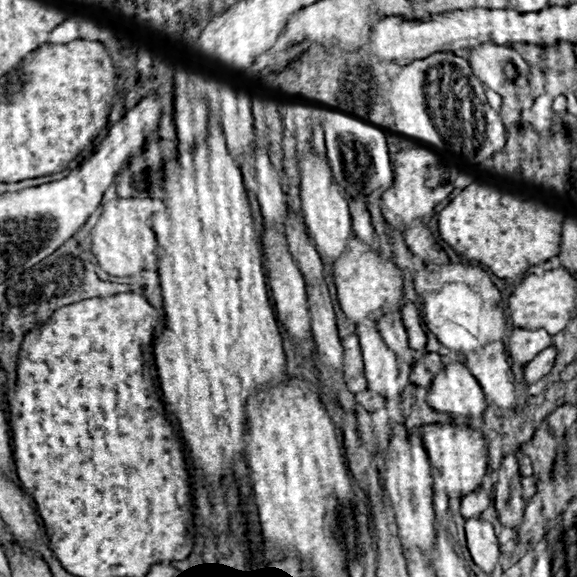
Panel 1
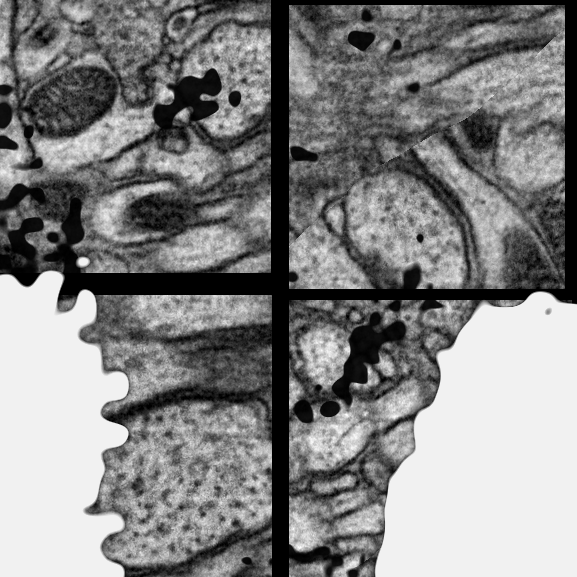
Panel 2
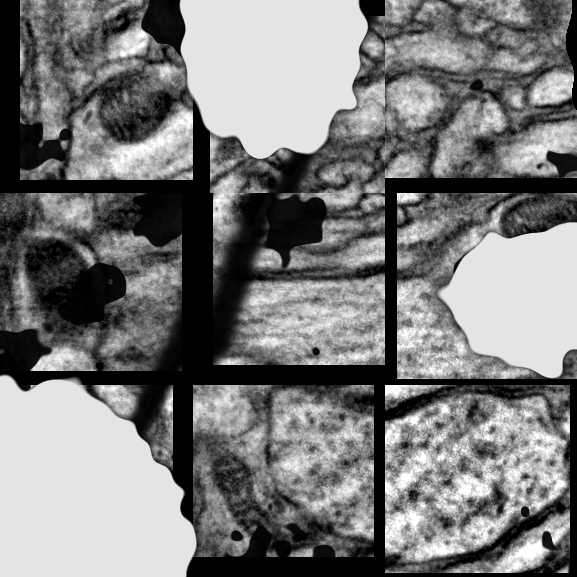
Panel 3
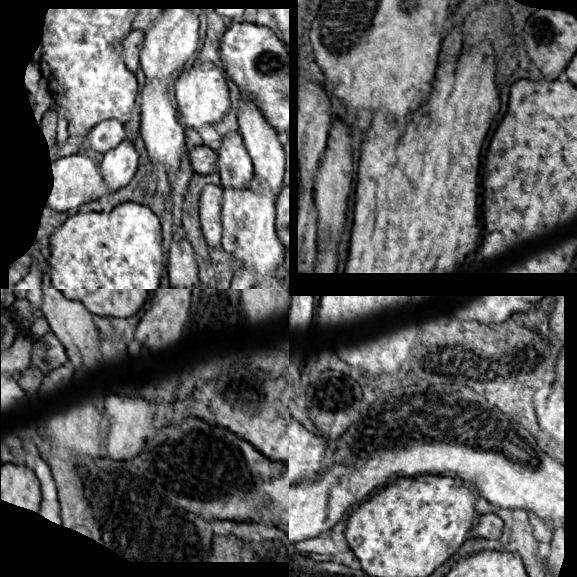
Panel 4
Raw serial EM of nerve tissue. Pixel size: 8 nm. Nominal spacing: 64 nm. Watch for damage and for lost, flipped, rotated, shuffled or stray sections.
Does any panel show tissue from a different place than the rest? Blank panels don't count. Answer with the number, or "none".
none

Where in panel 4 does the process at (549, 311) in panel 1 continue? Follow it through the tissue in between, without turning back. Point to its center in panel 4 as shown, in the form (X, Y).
(74, 179)

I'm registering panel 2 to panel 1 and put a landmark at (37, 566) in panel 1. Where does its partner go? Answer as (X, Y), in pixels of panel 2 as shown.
(265, 552)

